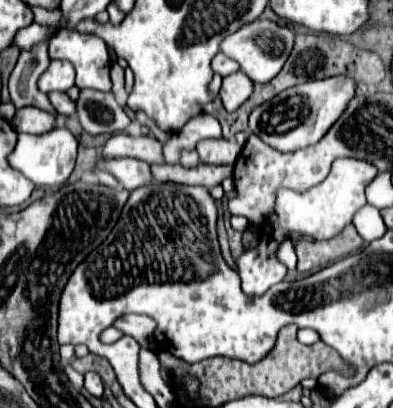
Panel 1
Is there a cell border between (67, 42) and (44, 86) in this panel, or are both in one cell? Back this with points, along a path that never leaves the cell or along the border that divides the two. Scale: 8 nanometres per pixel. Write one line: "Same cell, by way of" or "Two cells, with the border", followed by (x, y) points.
Two cells, with the border (50, 60), (70, 62), (73, 65), (73, 68), (76, 72), (76, 85)

